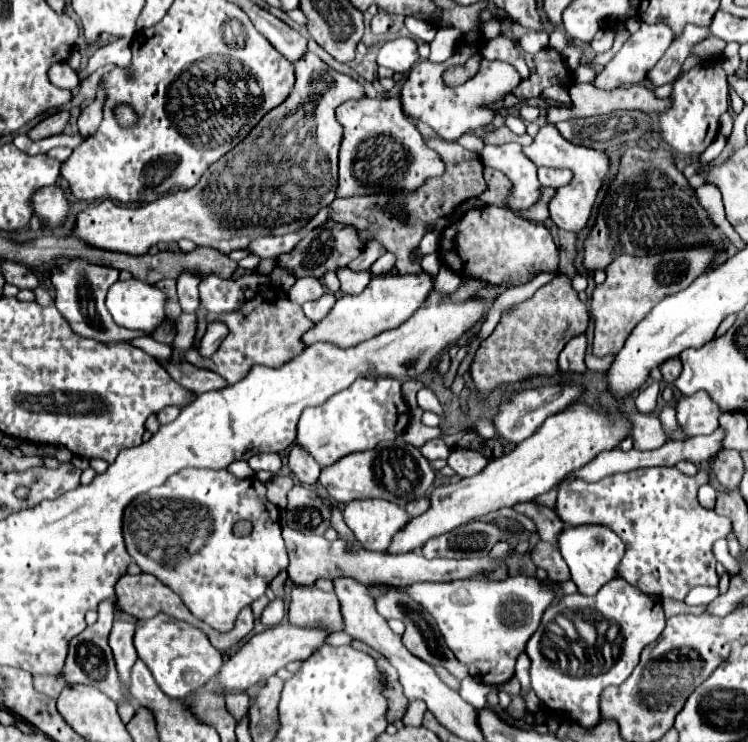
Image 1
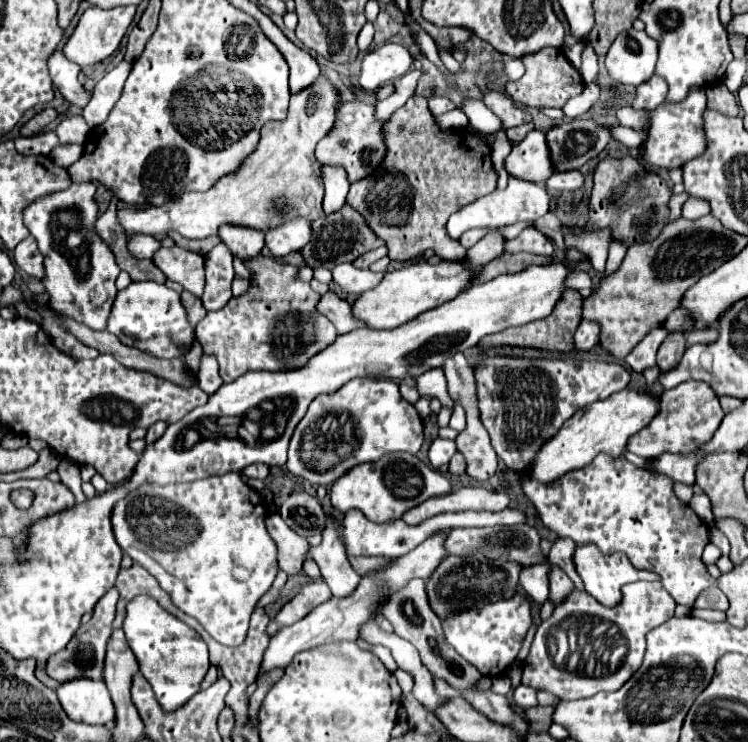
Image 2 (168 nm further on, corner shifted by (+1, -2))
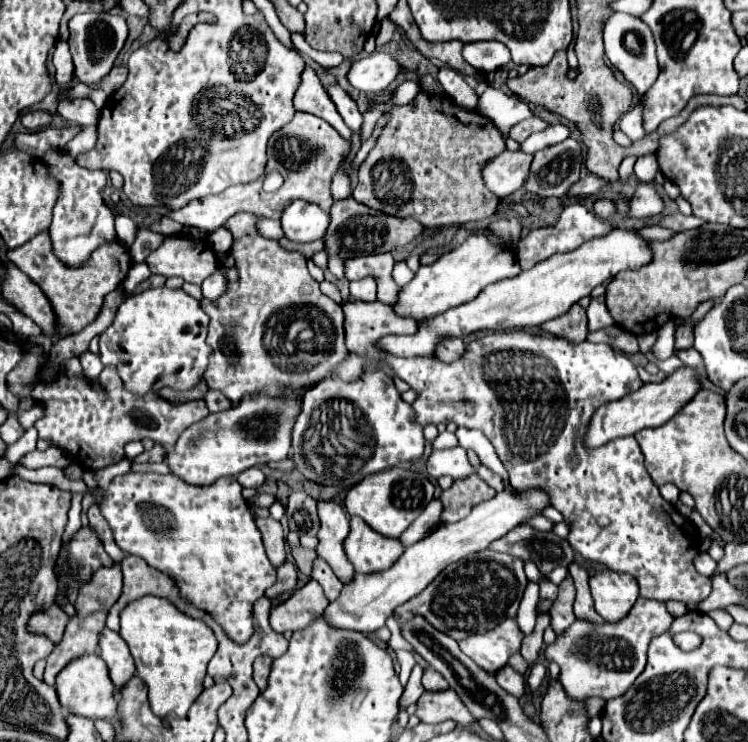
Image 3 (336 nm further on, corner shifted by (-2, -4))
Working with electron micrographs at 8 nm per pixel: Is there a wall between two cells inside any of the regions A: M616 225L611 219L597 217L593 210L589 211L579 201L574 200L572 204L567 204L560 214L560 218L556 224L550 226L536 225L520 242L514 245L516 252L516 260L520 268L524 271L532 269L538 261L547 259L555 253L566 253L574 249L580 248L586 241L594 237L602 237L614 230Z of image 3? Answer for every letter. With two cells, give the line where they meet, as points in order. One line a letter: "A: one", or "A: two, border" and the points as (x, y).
A: one

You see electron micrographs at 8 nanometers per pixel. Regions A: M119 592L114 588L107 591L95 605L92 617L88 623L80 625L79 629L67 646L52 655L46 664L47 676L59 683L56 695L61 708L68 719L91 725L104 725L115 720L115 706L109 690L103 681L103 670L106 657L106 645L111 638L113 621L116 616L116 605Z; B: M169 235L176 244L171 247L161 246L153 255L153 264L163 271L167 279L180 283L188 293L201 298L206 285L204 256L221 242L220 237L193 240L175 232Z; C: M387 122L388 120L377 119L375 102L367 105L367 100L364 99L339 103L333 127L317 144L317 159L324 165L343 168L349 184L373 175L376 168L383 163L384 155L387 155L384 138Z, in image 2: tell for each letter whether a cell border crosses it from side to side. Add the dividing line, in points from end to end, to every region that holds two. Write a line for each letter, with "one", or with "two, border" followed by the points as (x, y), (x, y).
A: two, border (102, 681), (90, 678), (75, 678), (59, 684)
B: two, border (175, 244), (187, 247), (203, 256)
C: one

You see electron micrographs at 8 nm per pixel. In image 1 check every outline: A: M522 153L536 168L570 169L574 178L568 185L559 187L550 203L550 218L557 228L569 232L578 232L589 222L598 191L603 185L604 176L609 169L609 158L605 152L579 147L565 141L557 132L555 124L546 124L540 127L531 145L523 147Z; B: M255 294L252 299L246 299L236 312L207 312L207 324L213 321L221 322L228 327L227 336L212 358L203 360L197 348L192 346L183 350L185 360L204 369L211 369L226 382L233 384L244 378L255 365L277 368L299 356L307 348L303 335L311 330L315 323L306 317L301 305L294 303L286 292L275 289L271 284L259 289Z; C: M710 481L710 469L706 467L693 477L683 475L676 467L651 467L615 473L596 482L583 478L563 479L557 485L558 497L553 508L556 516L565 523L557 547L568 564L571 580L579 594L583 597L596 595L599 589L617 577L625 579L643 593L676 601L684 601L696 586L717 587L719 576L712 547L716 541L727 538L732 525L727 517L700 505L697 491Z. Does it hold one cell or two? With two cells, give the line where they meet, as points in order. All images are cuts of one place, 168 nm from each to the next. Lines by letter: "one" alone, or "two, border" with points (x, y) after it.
A: one
B: one
C: two, border (565, 526), (601, 524), (609, 528), (624, 546), (624, 554), (618, 566), (619, 576)

